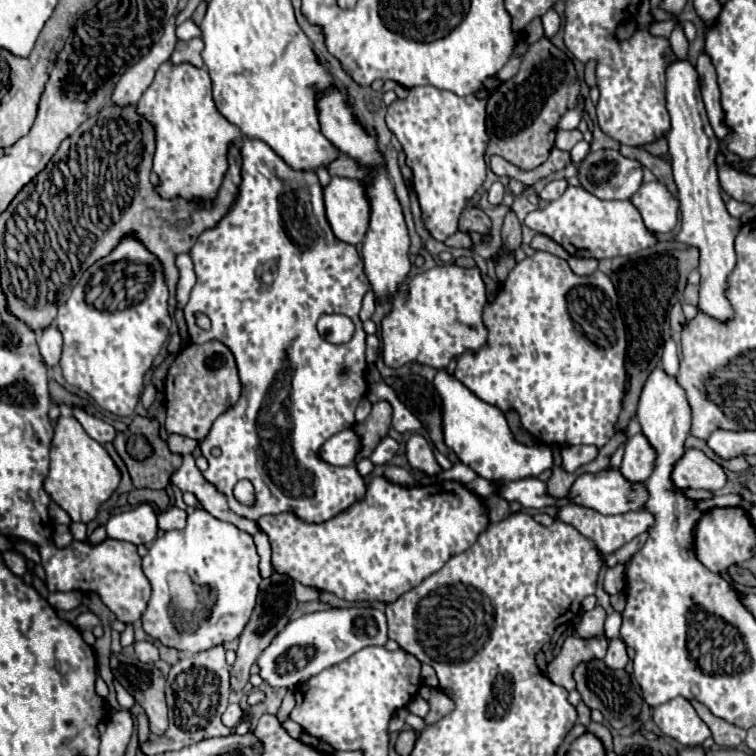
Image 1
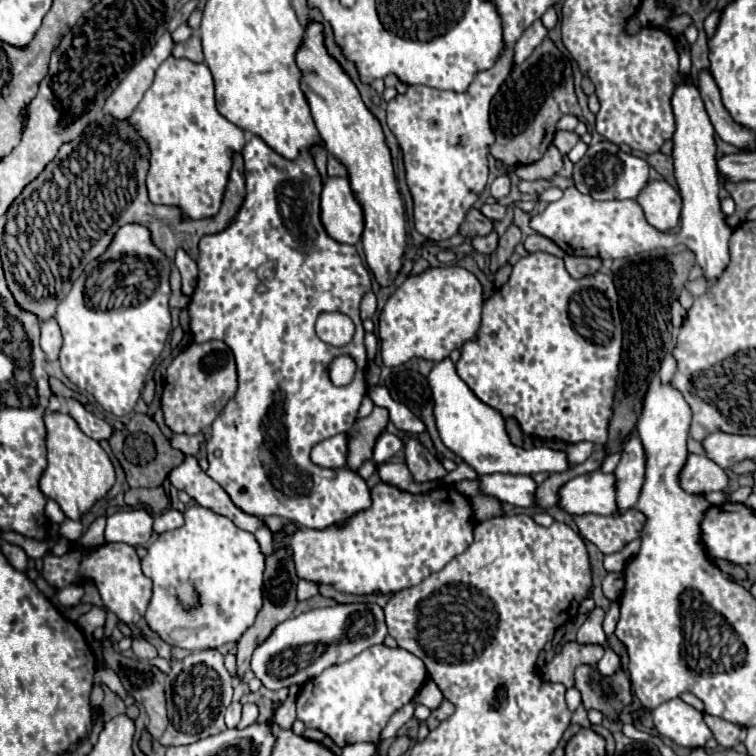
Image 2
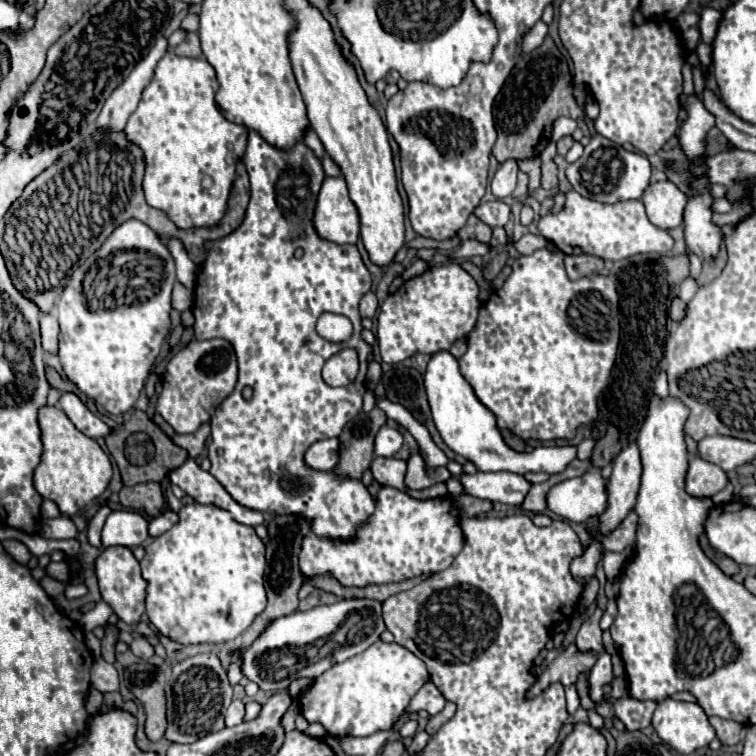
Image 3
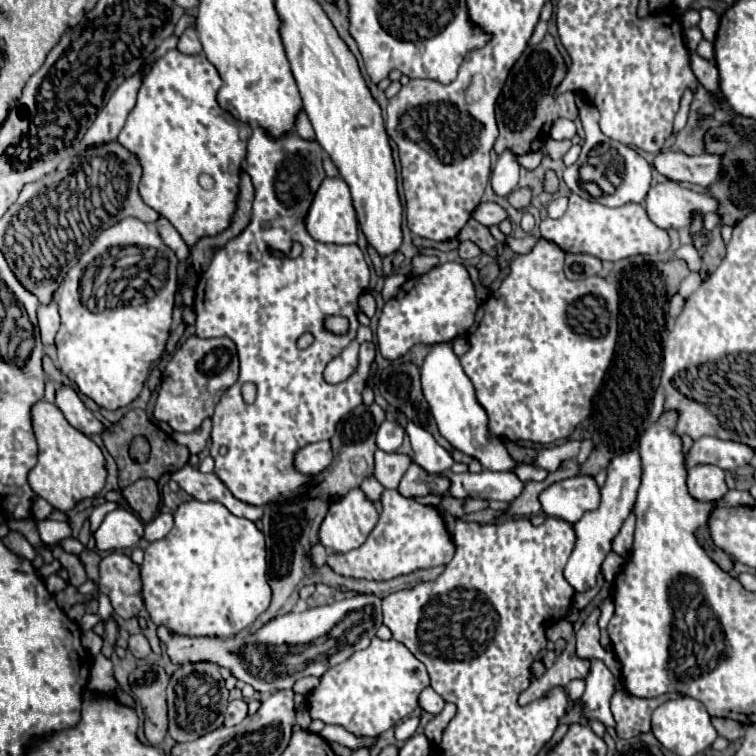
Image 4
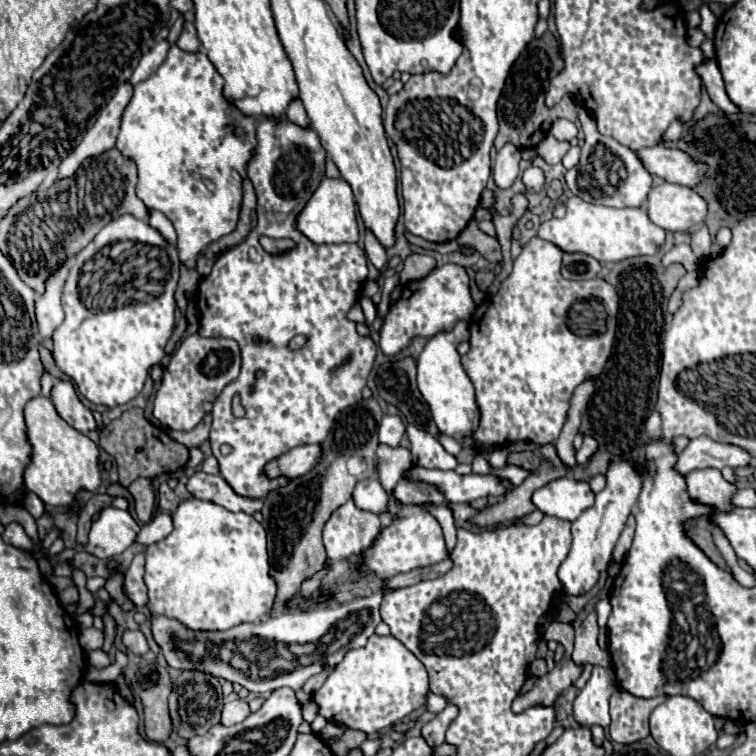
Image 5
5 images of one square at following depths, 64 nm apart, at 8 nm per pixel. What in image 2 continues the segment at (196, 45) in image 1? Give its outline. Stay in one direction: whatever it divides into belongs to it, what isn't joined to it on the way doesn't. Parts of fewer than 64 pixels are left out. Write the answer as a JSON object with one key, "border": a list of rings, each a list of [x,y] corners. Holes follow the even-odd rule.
{"border":[[[192,34],[184,44],[176,44],[172,54],[176,58],[188,58],[192,62],[202,62],[204,56],[202,56],[202,46],[200,46],[200,38],[198,34]]]}

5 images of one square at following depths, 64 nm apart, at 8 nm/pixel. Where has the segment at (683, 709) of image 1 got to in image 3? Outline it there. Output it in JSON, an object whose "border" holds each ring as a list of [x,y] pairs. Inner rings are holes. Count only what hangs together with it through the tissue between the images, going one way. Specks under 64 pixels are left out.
{"border":[[[664,700],[656,706],[652,726],[660,740],[678,754],[692,754],[706,748],[716,732],[698,702]]]}

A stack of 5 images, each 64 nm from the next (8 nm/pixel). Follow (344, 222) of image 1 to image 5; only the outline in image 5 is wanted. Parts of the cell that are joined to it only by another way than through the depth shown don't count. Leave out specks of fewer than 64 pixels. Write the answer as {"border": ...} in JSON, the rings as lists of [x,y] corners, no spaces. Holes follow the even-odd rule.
{"border":[[[324,178],[316,192],[310,196],[308,204],[296,216],[296,230],[304,234],[314,244],[342,244],[358,242],[358,222],[356,222],[356,202],[352,188],[346,180]]]}

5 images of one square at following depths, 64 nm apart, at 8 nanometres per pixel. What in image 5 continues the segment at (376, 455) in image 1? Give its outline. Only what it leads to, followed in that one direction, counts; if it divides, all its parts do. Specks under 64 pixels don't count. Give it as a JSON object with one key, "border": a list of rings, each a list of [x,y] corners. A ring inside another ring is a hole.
{"border":[[[386,414],[382,418],[382,424],[380,424],[380,442],[388,444],[388,446],[398,446],[402,434],[404,434],[406,426],[402,424],[400,416],[394,416],[394,414]]]}

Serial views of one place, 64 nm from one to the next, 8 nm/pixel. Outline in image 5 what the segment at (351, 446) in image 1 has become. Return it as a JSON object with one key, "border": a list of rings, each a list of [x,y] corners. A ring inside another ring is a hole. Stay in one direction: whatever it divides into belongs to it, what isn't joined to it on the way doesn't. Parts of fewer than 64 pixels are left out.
{"border":[[[312,444],[312,446],[298,446],[288,450],[286,454],[270,460],[264,466],[264,476],[266,478],[296,478],[302,476],[304,472],[308,472],[308,468],[312,468],[312,464],[316,464],[316,460],[320,460],[320,446]]]}

